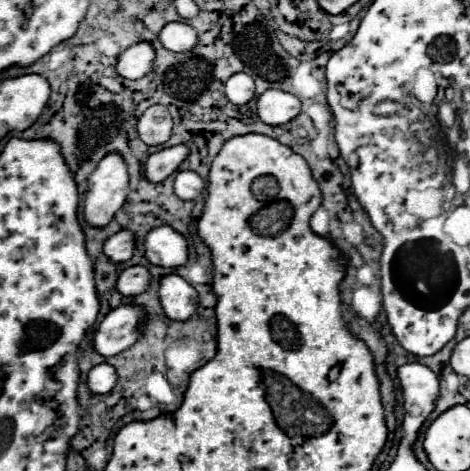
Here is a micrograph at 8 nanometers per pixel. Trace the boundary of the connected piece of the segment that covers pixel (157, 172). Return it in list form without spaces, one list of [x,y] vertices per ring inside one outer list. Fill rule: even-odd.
[[[171,146],[171,148],[163,148],[159,152],[153,152],[145,160],[145,170],[143,170],[145,180],[153,182],[153,184],[163,182],[167,176],[171,176],[179,168],[179,164],[185,160],[185,156],[187,156],[185,146]]]

